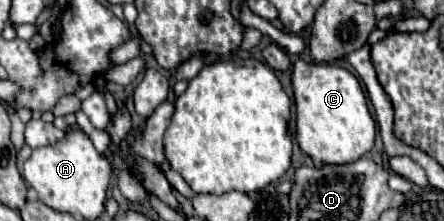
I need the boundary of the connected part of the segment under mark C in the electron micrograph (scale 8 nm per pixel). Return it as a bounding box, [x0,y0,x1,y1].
[293,59,375,165]

